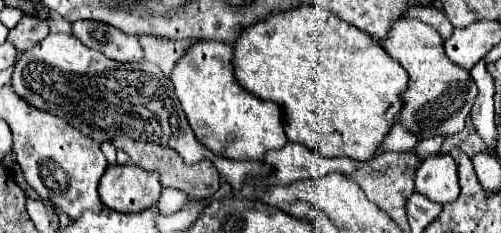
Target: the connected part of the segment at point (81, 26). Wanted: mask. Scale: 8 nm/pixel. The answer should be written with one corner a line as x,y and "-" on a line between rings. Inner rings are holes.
78,20
72,24
72,34
92,50
102,52
106,58
116,62
138,62
142,60
142,48
136,36
124,34
122,30
94,20

